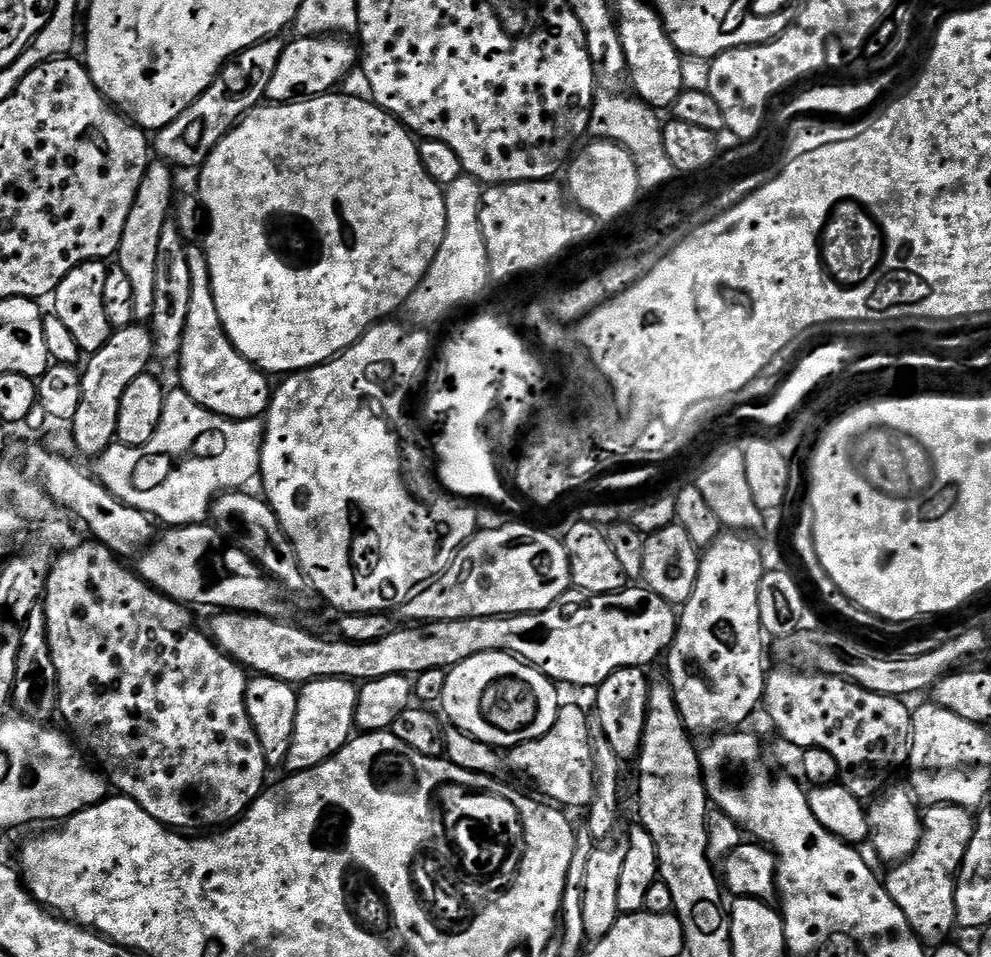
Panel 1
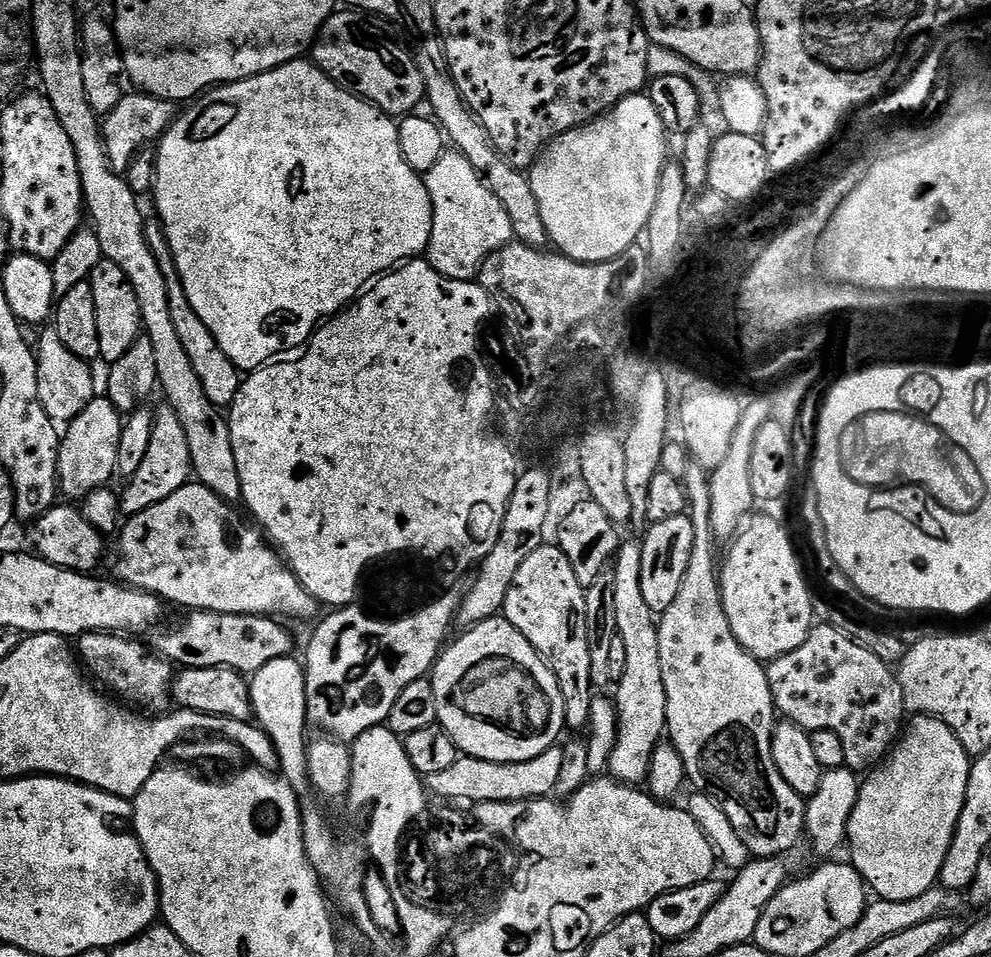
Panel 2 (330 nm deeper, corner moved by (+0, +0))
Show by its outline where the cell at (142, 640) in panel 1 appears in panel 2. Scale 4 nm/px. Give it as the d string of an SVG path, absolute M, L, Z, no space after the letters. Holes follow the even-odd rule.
M87 632L85 636L79 637L78 656L83 667L89 673L92 671L109 688L109 693L117 692L112 694L119 697L125 705L136 710L147 710L152 714L163 713L169 707L168 700L170 704L174 696L173 665L155 651L147 652L136 640L139 639L129 638L124 634Z

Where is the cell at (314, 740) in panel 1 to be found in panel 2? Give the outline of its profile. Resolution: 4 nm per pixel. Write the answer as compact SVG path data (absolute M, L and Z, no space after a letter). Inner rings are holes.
M450 590L445 596L432 598L429 604L427 601L408 614L412 616L404 616L401 620L377 618L360 606L345 606L329 611L329 616L315 625L317 628L308 640L308 653L302 656L306 674L306 698L303 707L308 708L307 723L320 728L316 730L331 736L332 739L345 742L356 740L366 730L381 727L387 721L398 694L402 694L402 690L406 690L410 682L423 680L431 673L449 639L448 631L451 630L452 624L454 628L461 599L459 591L456 593L456 590Z

